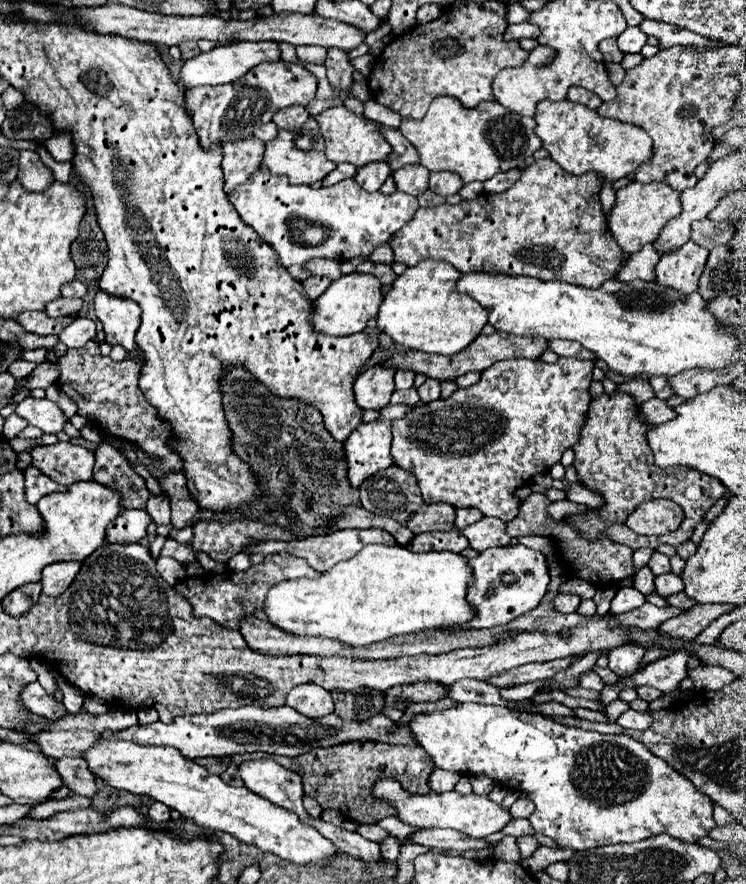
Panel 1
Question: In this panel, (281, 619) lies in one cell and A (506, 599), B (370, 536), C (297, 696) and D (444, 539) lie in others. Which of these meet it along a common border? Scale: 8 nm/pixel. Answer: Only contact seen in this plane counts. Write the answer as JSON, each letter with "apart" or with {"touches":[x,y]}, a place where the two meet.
{"A":{"touches":[466,597]},"B":{"touches":[356,554]},"C":"apart","D":{"touches":[432,551]}}

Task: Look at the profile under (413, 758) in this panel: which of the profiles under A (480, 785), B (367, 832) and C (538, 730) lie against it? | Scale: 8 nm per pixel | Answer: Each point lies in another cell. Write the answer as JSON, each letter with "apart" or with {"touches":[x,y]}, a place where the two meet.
{"A":"apart","B":{"touches":[368,823]},"C":{"touches":[427,752]}}

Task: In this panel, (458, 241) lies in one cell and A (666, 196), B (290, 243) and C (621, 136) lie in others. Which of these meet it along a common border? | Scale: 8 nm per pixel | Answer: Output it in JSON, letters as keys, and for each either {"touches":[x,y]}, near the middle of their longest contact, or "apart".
{"A":{"touches":[614,237]},"B":{"touches":[403,225]},"C":{"touches":[575,174]}}

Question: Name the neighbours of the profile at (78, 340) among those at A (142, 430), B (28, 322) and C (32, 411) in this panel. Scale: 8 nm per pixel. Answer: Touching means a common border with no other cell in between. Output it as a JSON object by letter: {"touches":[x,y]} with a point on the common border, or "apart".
{"A":{"touches":[80,346]},"B":{"touches":[66,326]},"C":"apart"}

